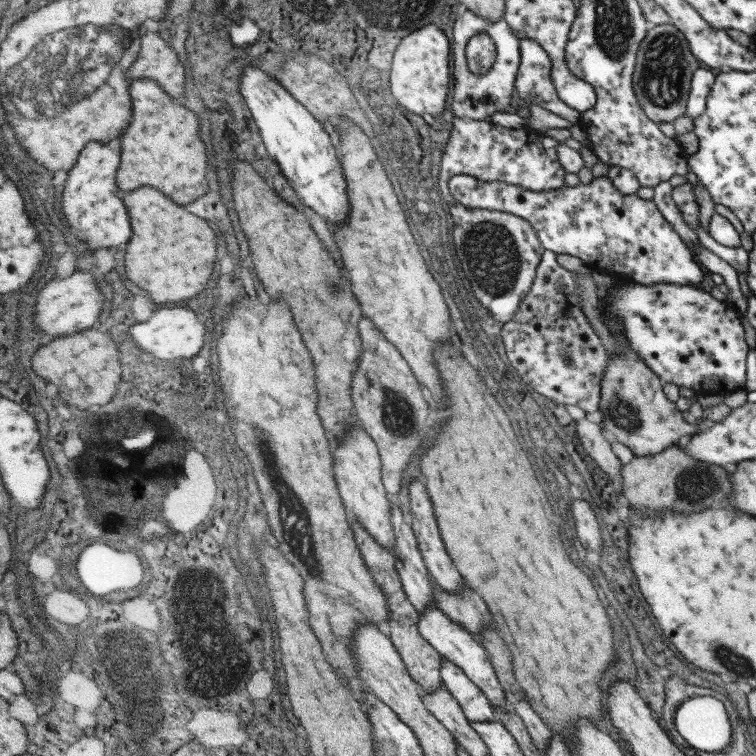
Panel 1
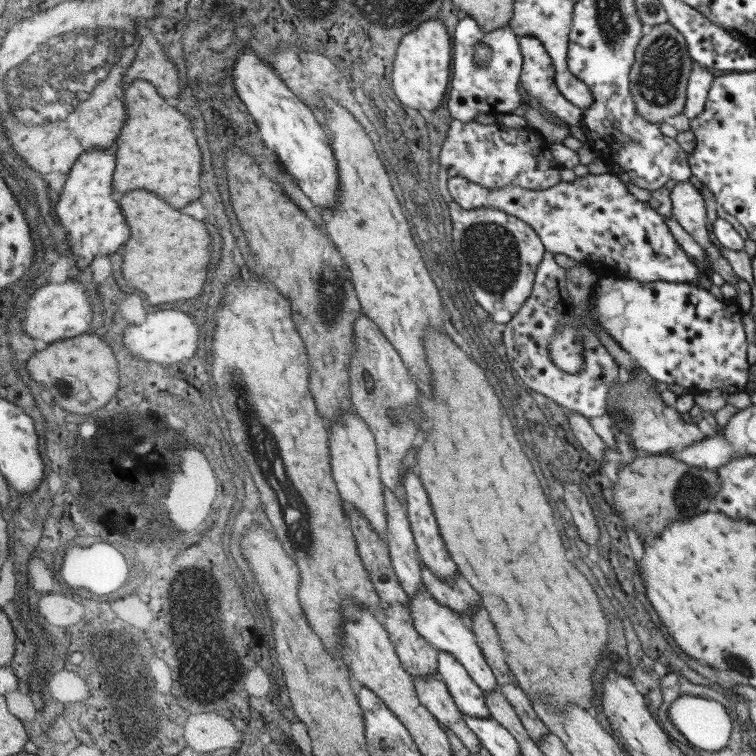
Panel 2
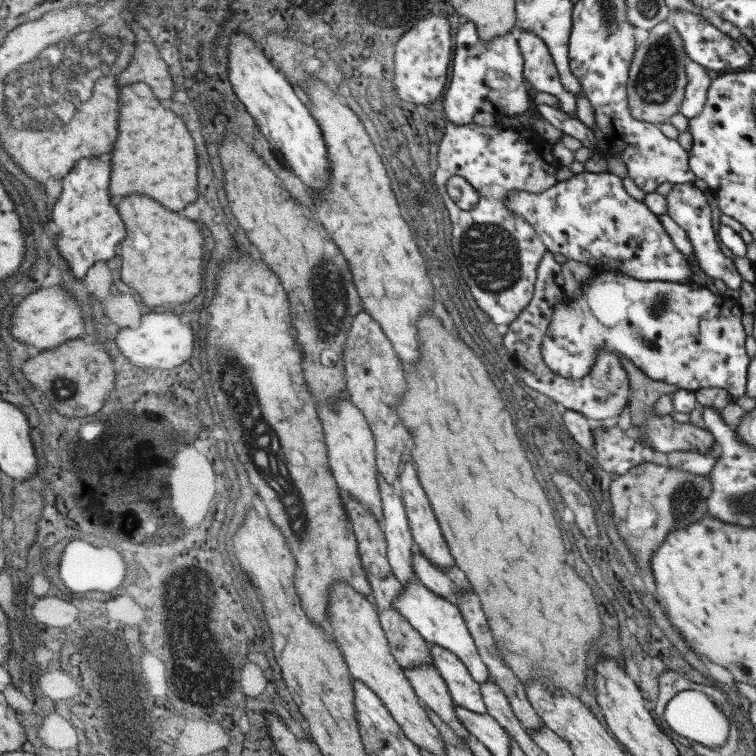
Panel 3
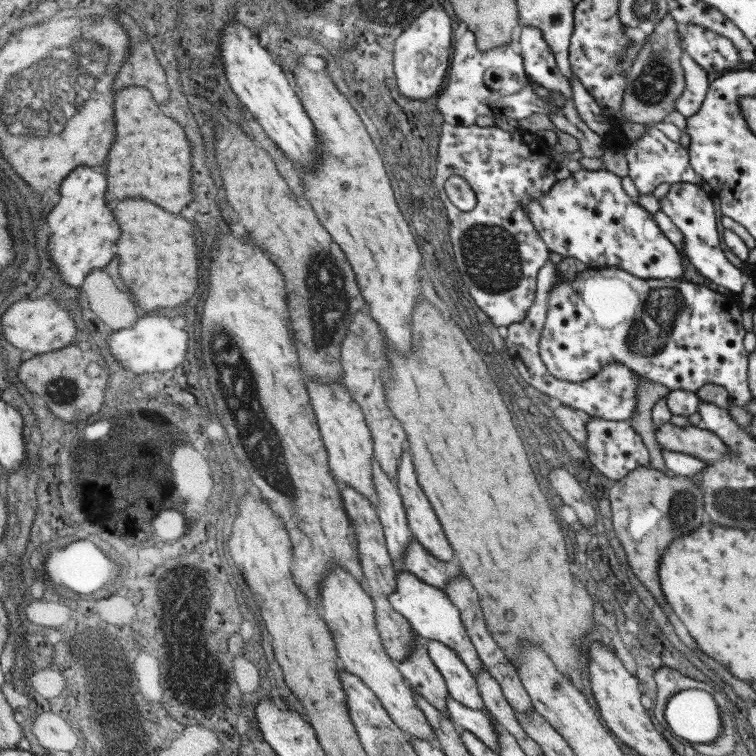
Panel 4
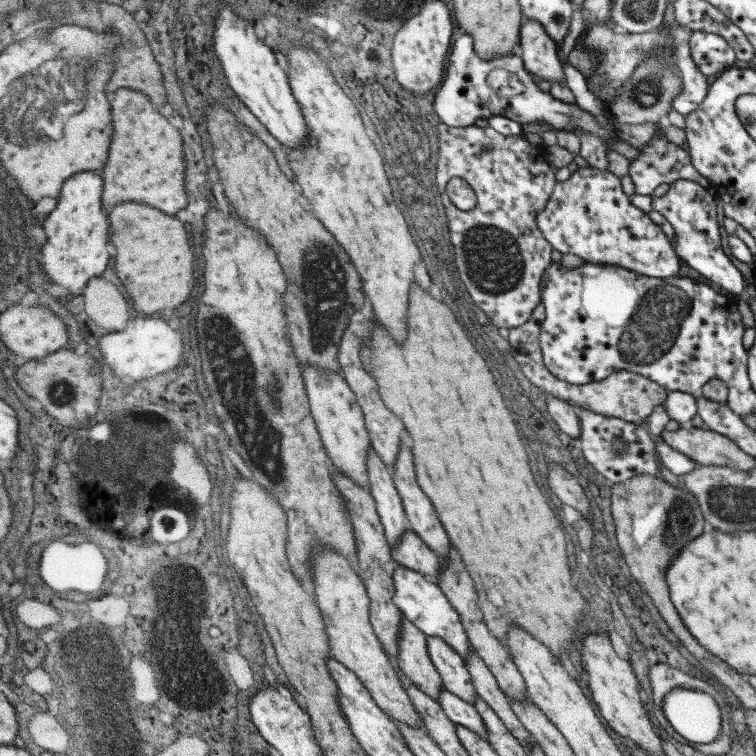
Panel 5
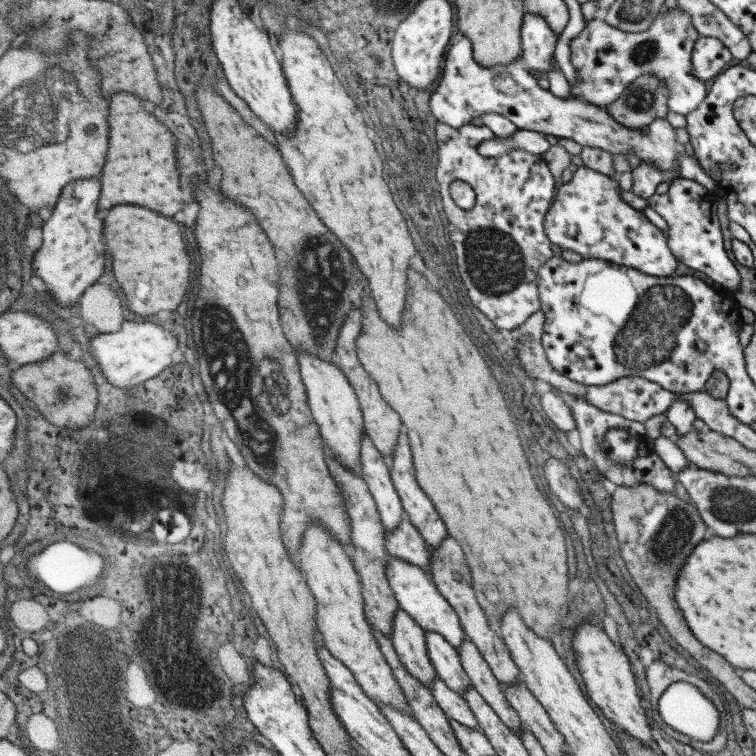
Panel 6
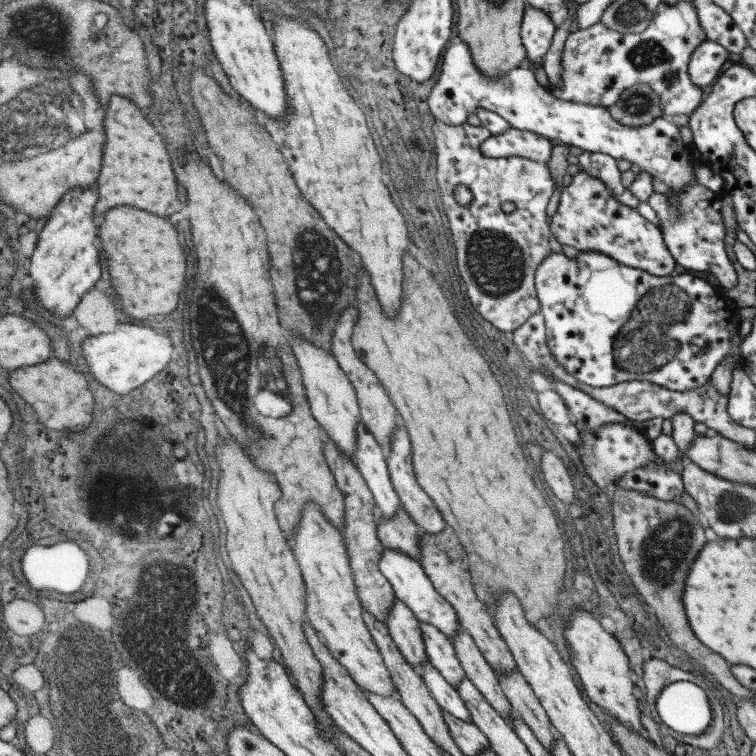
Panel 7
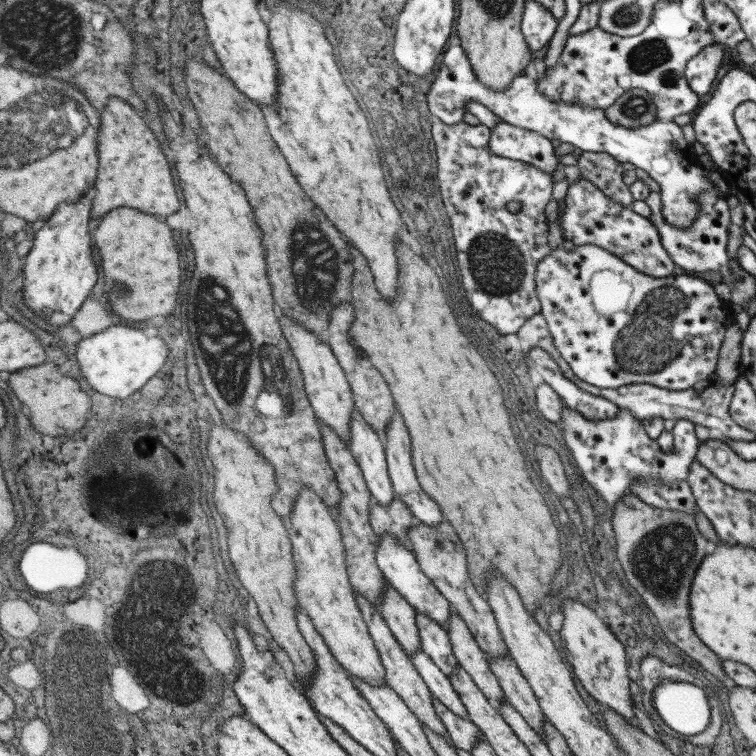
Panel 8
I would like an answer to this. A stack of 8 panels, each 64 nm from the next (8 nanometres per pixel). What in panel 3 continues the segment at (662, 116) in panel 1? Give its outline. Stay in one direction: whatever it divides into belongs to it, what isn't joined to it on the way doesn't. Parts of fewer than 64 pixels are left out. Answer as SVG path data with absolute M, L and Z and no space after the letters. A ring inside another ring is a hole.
M671 20L659 22L649 30L649 36L635 48L633 62L629 66L629 82L627 82L627 102L629 102L629 114L635 120L643 120L649 124L663 124L673 114L679 112L679 106L685 96L685 62L689 60L683 40L673 28Z

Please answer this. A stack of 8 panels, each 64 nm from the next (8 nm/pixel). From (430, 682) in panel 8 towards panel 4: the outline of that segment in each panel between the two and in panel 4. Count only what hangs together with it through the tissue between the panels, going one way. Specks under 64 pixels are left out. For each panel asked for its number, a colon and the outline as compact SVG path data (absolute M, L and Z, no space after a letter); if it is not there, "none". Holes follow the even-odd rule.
4: M447 696L445 708L447 708L447 714L449 714L449 718L451 718L453 724L459 724L461 730L473 734L485 746L489 746L493 752L499 754L497 734L493 732L493 724L491 724L491 718L489 716L485 716L481 710L473 710L473 708L463 706L453 696Z
5: M443 686L439 690L439 700L437 700L445 712L445 716L453 722L453 724L459 724L461 728L467 728L471 730L473 734L477 734L479 738L485 738L487 740L487 732L483 728L483 722L481 722L481 716L475 712L475 706L467 704L465 700L457 698L455 694L447 692Z
6: M435 678L431 682L431 694L433 694L433 700L437 700L437 706L443 710L443 714L447 718L453 718L463 726L479 730L471 708L465 704L465 700L457 692L447 688L447 684L441 678Z
7: M425 658L425 662L417 668L419 676L423 678L427 690L431 692L433 700L439 704L441 710L447 710L449 714L453 714L455 718L463 720L463 722L471 722L471 714L469 710L465 708L463 700L459 698L457 690L433 668L433 664Z

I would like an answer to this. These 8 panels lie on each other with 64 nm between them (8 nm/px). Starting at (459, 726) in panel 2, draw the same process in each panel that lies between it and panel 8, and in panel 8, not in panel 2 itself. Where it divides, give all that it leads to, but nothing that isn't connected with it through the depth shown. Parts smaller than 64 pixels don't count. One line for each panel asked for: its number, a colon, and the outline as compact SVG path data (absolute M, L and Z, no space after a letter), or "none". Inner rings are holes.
3: M429 664L429 666L413 666L413 668L403 668L403 670L405 670L405 676L411 682L419 702L423 704L423 708L433 710L443 722L447 722L447 726L451 730L455 730L455 736L467 738L467 730L463 728L463 724L459 722L459 718L453 712L455 710L453 698L447 690L445 680L437 672L437 668L433 664Z
4: M415 632L415 648L403 662L395 662L395 664L399 672L403 672L403 678L409 684L409 688L413 692L419 692L423 698L427 698L427 702L431 702L437 710L441 710L449 718L445 708L445 700L449 692L447 692L443 676L435 668L433 660L427 656L425 638L417 636Z
5: M401 616L401 632L397 646L399 650L395 658L403 674L411 678L411 682L419 690L427 692L437 702L443 682L427 654L427 636L421 630L417 630L405 616Z
6: M397 608L393 616L391 638L399 660L409 670L409 674L417 678L427 690L431 690L431 682L437 678L437 672L427 656L425 630L403 608Z
7: M393 600L391 614L387 618L387 626L393 634L393 642L397 644L399 652L417 672L417 668L425 662L427 654L423 648L419 620L415 618L413 610L409 610L401 600Z
8: M383 588L385 596L383 596L383 604L381 604L381 614L385 616L387 624L391 626L391 634L397 638L397 642L401 644L401 648L413 656L419 652L421 642L419 642L419 632L415 626L415 608L395 590L391 588Z

